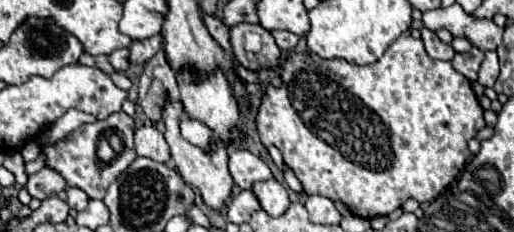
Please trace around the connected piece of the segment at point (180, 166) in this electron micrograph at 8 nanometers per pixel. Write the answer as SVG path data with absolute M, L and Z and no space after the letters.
M167 97L165 99L165 105L163 105L163 123L165 123L165 139L167 139L169 147L171 147L171 159L175 161L177 171L183 177L183 181L189 183L191 187L199 189L203 201L209 207L221 209L225 205L225 199L233 191L233 179L231 179L231 175L227 171L227 149L225 147L205 149L205 147L191 145L187 139L183 139L181 129L179 129L179 123L181 123L181 117L183 115L187 115L185 109L183 109L183 105L179 101Z

